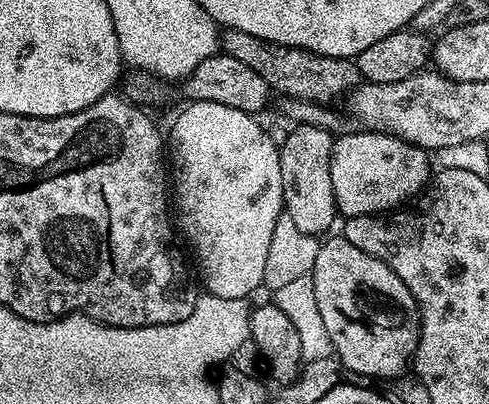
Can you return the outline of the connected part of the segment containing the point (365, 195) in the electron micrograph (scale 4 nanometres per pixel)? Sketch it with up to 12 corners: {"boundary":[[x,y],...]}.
{"boundary":[[381,131],[334,138],[342,216],[388,213],[431,178],[421,147]]}

